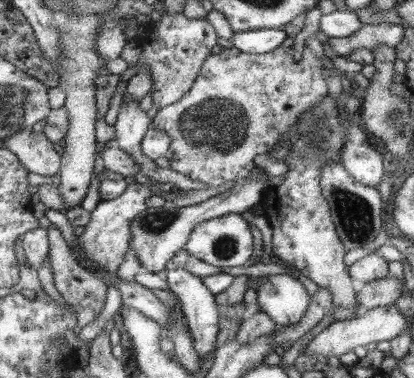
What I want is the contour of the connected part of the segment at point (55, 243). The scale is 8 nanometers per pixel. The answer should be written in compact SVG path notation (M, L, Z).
M47 224L47 226L50 227L46 230L49 238L48 259L50 260L50 267L54 270L55 287L67 305L76 309L78 327L84 327L92 323L102 313L109 286L104 283L104 280L91 274L77 262L71 247L64 241L64 237L60 235L56 225Z

